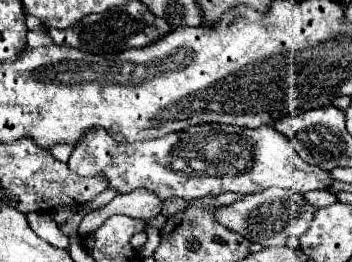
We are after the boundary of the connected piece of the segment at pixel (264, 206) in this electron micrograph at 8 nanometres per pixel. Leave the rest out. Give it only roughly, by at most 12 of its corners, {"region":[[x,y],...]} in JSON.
{"region":[[269,188],[221,208],[217,220],[261,246],[285,246],[317,208]]}

